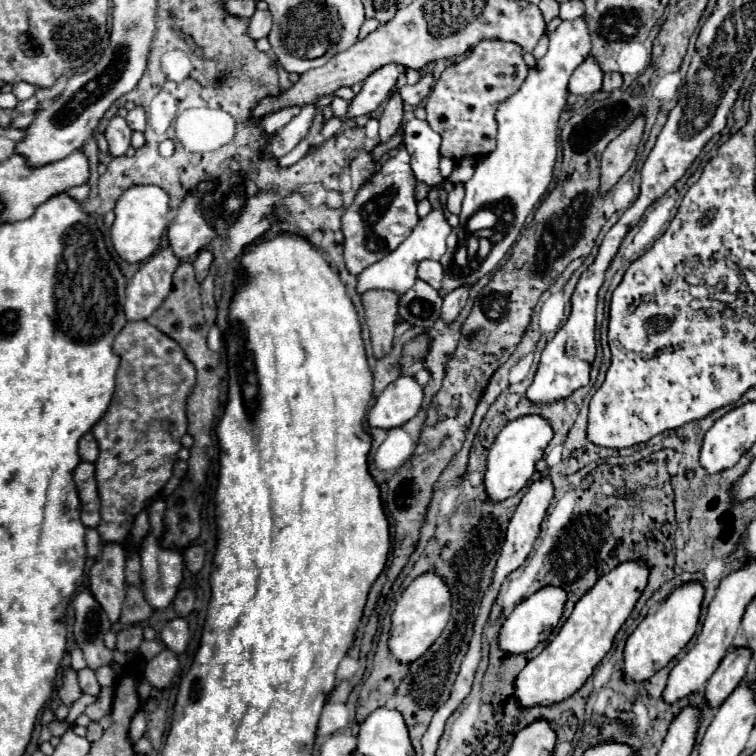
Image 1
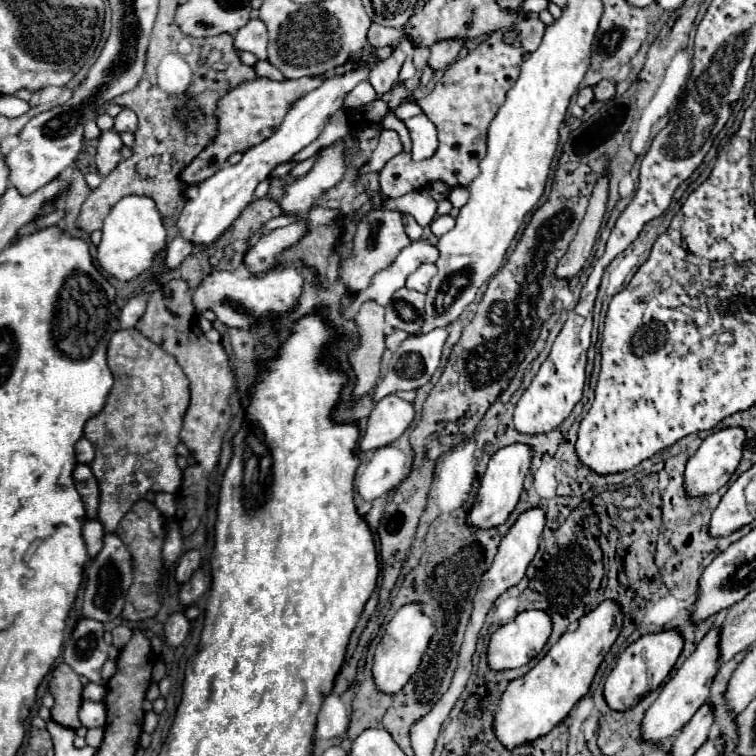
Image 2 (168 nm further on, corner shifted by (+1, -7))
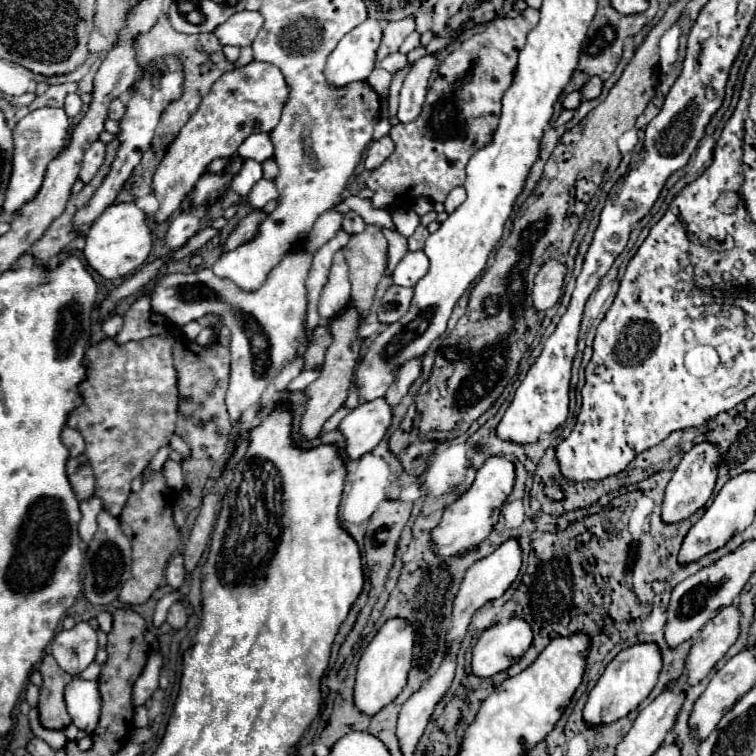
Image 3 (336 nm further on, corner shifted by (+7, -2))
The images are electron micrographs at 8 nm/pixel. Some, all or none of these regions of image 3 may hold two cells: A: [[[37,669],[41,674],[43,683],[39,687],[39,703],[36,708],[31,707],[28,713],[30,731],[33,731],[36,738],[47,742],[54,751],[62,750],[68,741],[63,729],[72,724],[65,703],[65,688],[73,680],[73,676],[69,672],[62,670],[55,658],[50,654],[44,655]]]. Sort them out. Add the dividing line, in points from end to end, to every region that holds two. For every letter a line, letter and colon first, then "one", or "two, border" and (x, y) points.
A: two, border (36, 706), (40, 722), (45, 727), (62, 730)

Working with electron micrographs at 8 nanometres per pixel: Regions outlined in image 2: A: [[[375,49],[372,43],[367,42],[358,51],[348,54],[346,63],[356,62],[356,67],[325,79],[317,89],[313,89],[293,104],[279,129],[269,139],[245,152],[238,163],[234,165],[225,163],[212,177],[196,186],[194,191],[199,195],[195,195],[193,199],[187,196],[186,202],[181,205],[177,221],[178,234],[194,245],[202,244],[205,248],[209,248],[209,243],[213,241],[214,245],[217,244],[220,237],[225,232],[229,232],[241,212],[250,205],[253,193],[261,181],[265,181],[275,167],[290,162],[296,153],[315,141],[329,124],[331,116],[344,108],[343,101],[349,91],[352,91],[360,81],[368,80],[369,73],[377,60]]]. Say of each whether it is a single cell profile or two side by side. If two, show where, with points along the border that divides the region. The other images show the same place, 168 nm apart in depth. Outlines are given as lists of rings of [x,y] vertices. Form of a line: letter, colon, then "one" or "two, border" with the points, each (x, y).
A: one

